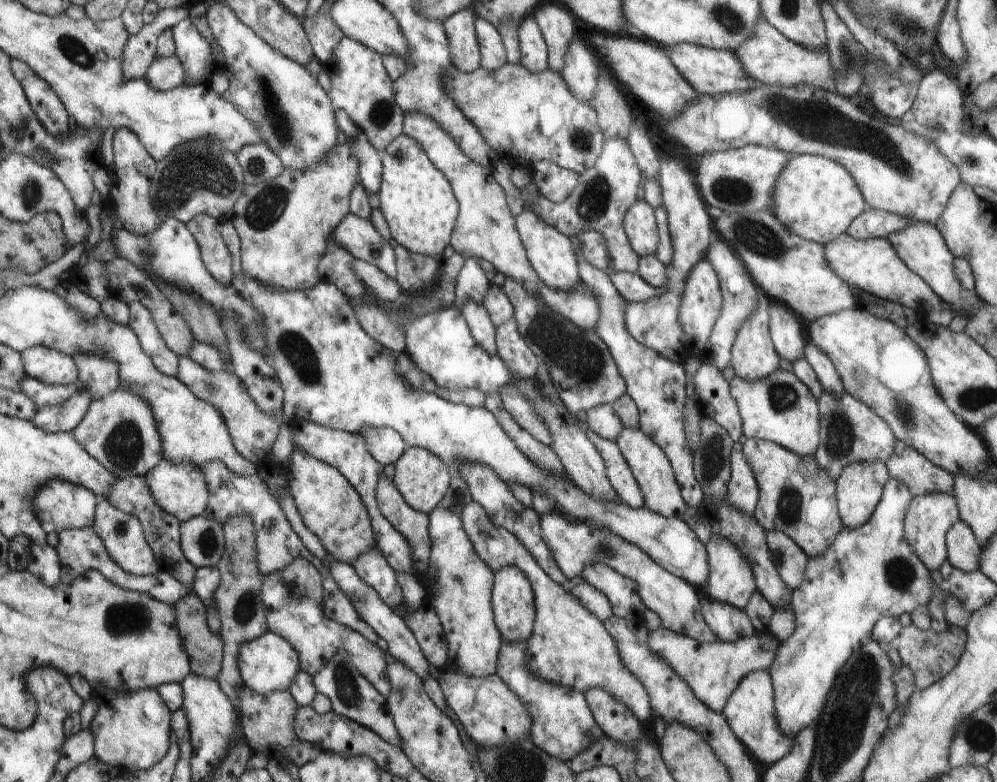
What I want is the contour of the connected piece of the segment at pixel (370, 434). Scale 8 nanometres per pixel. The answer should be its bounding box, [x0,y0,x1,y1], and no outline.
[359,426,409,466]

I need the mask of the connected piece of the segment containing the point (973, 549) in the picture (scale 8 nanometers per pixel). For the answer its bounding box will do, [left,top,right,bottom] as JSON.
[947,522,981,572]

